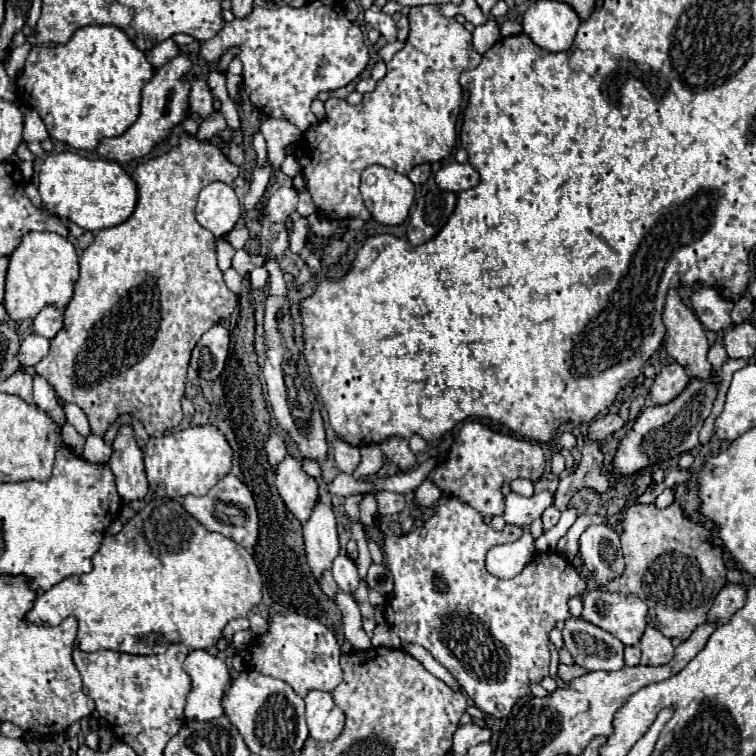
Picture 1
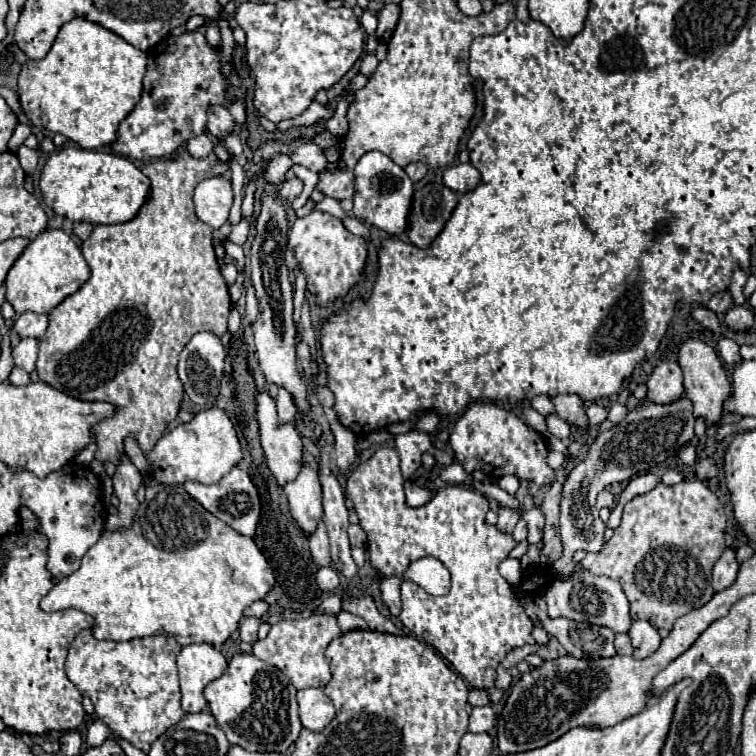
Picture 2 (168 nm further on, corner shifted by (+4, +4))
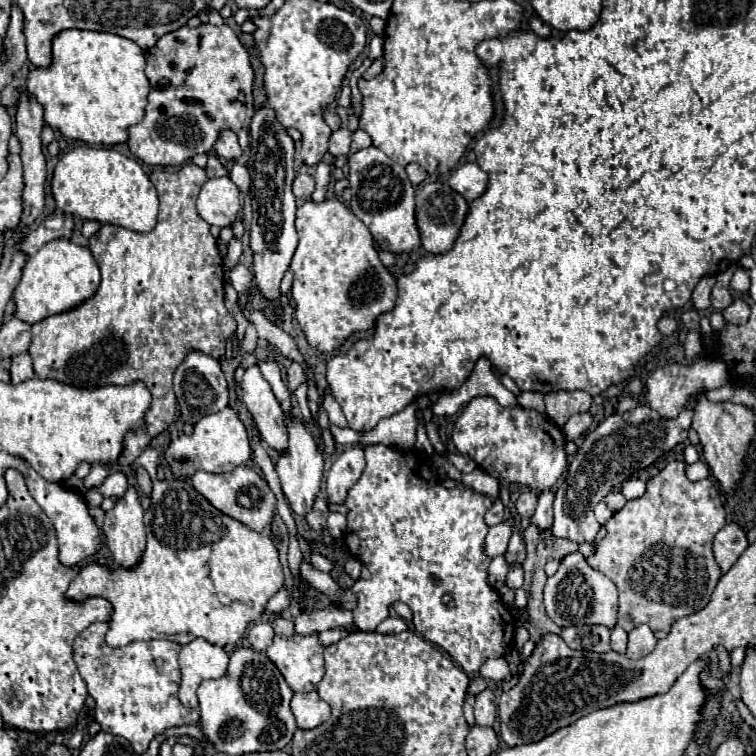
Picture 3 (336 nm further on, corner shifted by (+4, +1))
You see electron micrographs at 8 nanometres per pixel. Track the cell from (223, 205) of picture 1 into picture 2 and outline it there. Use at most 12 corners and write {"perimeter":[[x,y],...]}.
{"perimeter":[[207,178],[195,188],[195,214],[211,228],[229,220],[231,182]]}

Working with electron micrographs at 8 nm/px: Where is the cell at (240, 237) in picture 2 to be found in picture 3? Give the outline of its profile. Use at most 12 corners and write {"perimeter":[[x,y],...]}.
{"perimeter":[[233,239],[225,255],[225,271],[237,265],[241,241]]}

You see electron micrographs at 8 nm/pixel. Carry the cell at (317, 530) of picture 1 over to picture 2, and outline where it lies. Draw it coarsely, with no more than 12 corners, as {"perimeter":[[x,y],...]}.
{"perimeter":[[317,470],[285,486],[297,528],[313,536],[323,518]]}

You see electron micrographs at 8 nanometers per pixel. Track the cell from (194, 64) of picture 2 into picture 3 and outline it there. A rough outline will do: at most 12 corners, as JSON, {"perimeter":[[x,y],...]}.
{"perimeter":[[229,25],[147,51],[131,153],[179,165],[249,129],[253,69]]}

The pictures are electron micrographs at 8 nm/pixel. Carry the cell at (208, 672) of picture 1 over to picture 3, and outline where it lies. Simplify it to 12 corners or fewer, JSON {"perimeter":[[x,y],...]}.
{"perimeter":[[193,639],[179,651],[179,701],[197,709],[197,687],[223,677],[225,649]]}

